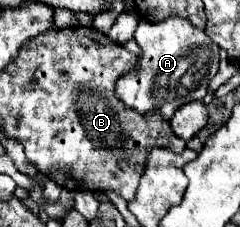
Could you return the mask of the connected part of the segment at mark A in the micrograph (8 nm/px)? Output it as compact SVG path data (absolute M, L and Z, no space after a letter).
M171 16L163 22L149 22L143 18L137 26L135 40L143 50L139 56L139 70L119 78L115 90L125 106L133 106L139 112L159 110L163 118L169 120L179 106L203 100L209 80L219 68L219 46L203 30L181 16Z

